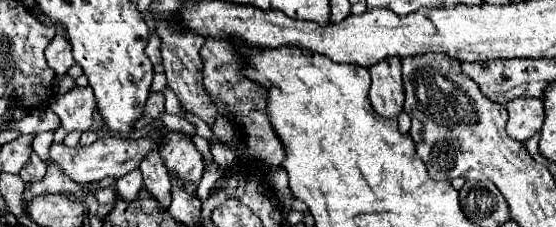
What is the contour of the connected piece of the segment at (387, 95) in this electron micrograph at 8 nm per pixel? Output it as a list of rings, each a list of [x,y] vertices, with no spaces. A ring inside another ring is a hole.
[[[387,58],[369,68],[371,92],[369,100],[373,110],[387,120],[397,120],[403,112],[403,82],[399,58]]]

